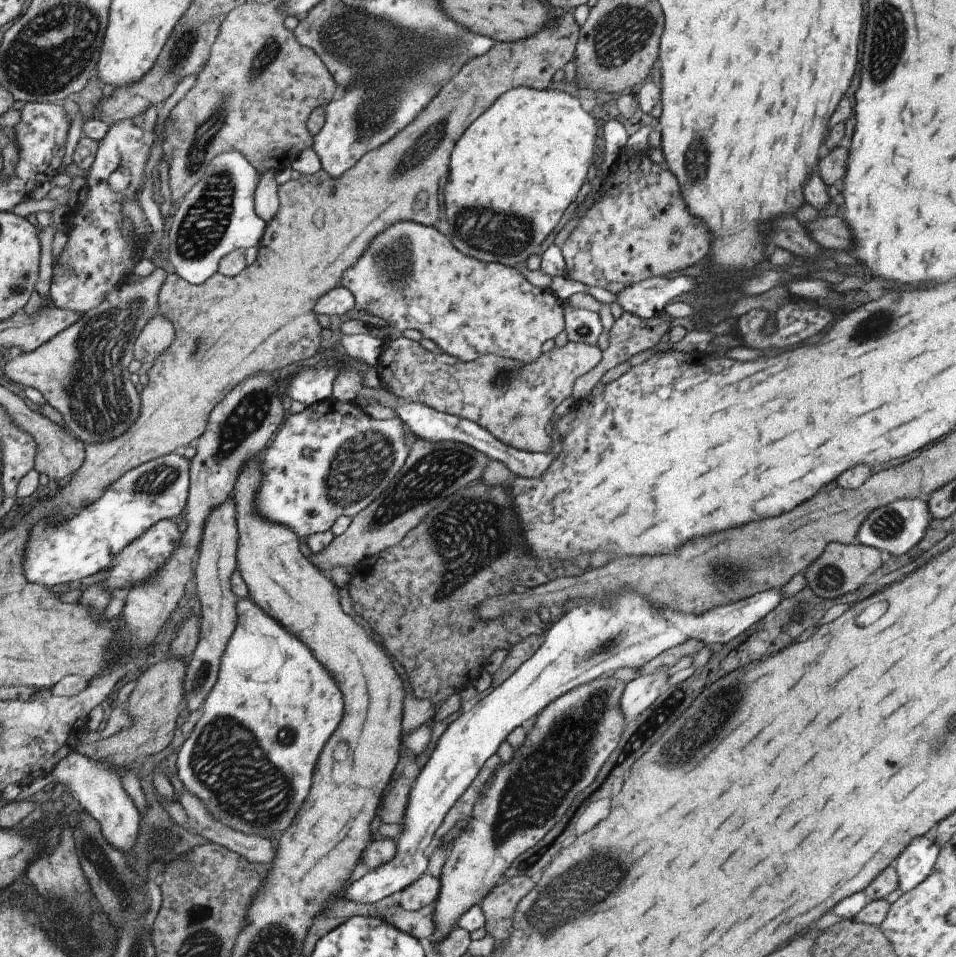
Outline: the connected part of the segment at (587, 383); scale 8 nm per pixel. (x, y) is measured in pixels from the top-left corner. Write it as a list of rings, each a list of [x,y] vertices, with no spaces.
[[[623,312],[609,330],[609,336],[607,336],[607,348],[601,351],[601,360],[589,372],[580,376],[575,380],[571,397],[574,400],[574,403],[579,400],[584,401],[586,397],[590,394],[590,390],[599,382],[602,375],[607,372],[609,369],[613,368],[617,364],[621,364],[624,361],[627,361],[633,355],[642,352],[645,349],[653,348],[656,344],[666,338],[667,333],[670,329],[670,319],[661,318],[659,312],[653,314],[651,318],[643,320],[643,318],[637,318],[637,316],[631,316],[629,312]]]

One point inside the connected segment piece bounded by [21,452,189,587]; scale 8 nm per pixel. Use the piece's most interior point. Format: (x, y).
(58, 550)

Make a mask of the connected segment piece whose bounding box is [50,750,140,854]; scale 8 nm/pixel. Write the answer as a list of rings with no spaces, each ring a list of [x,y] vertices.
[[[72,750],[65,758],[59,759],[50,774],[58,786],[57,790],[66,788],[65,793],[71,796],[69,802],[85,810],[99,824],[103,840],[107,840],[119,852],[129,854],[133,850],[133,844],[139,836],[140,814],[124,792],[113,766],[107,766],[105,762],[95,762]]]

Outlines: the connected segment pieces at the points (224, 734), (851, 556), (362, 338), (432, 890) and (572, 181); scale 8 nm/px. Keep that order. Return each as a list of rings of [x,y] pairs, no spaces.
[[[237,598],[234,630],[223,646],[217,664],[217,680],[202,707],[191,734],[175,752],[179,782],[187,792],[203,800],[205,810],[217,822],[225,822],[225,826],[233,830],[263,838],[283,832],[307,796],[317,754],[341,720],[343,704],[337,686],[311,656],[307,646],[281,630],[253,602]]]
[[[829,542],[823,552],[802,571],[805,587],[817,597],[833,599],[853,592],[863,585],[865,578],[871,576],[881,564],[880,552],[863,544],[840,544]]]
[[[341,334],[341,346],[345,354],[353,361],[363,362],[367,366],[374,367],[375,362],[382,353],[383,340],[369,336],[369,334],[359,334],[357,336],[345,336]]]
[[[421,875],[405,889],[395,894],[396,902],[405,911],[415,911],[434,903],[440,890],[440,881],[434,877]]]
[[[518,87],[504,93],[499,99],[493,102],[493,105],[481,114],[459,138],[455,144],[448,161],[447,182],[443,186],[443,195],[441,197],[441,207],[445,209],[442,216],[441,229],[447,236],[450,244],[462,254],[471,256],[476,260],[487,263],[497,263],[507,267],[524,265],[525,260],[535,254],[539,246],[551,232],[561,216],[571,202],[577,200],[580,193],[583,192],[591,172],[591,160],[595,158],[598,148],[595,144],[597,127],[591,114],[588,114],[588,106],[581,101],[570,96],[568,92],[559,92],[558,90],[534,90],[526,87]]]

